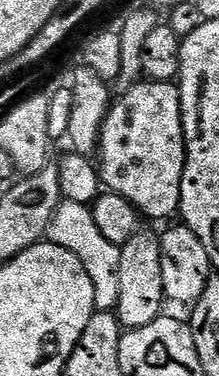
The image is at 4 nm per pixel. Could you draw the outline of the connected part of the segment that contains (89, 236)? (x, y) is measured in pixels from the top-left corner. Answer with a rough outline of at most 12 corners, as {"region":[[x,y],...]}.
{"region":[[61,201],[47,241],[74,252],[97,311],[118,304],[120,247],[91,209]]}

